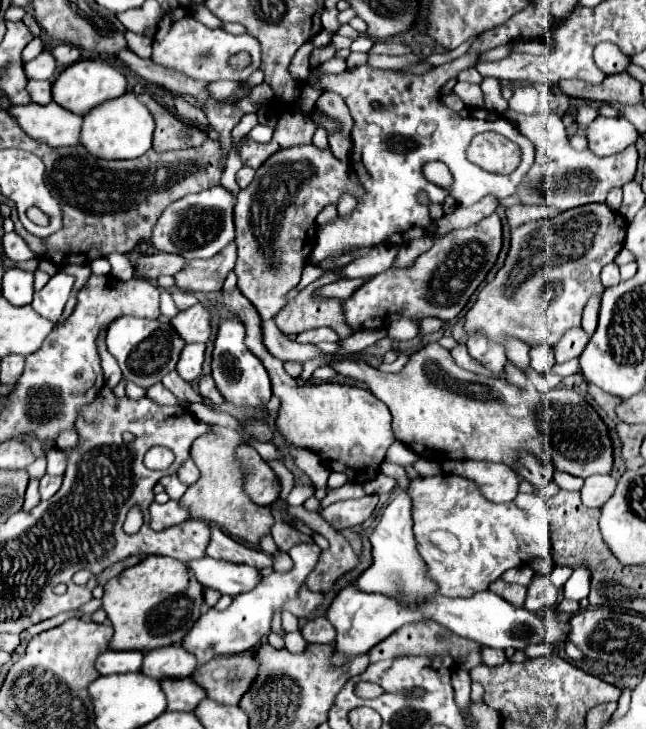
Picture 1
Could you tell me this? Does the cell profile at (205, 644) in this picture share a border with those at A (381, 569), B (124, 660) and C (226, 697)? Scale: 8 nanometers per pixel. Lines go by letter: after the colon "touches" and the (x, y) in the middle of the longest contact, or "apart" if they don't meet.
A: apart
B: apart
C: touches (223, 655)

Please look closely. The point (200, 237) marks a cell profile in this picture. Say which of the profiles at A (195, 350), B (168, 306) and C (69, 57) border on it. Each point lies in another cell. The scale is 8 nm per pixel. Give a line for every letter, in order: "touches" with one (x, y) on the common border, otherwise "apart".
A: apart
B: apart
C: apart

